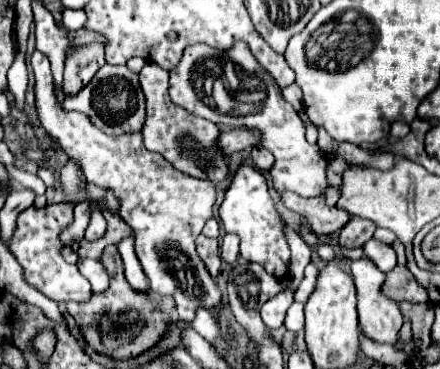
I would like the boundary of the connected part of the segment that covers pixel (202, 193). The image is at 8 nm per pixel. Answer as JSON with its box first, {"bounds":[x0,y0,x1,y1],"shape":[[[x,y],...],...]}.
{"bounds":[31,51,223,323],"shape":[[[33,51],[31,67],[35,73],[35,107],[43,129],[59,139],[63,151],[83,165],[89,183],[109,187],[121,201],[119,215],[135,233],[135,253],[149,277],[151,291],[173,297],[179,319],[191,323],[199,307],[221,313],[223,295],[219,283],[207,271],[207,265],[195,249],[195,239],[201,233],[205,221],[213,215],[217,199],[215,185],[211,181],[195,179],[177,171],[163,155],[151,153],[143,147],[141,133],[123,137],[103,135],[87,115],[79,111],[65,111],[55,95],[51,79],[49,59],[41,51]]]}

